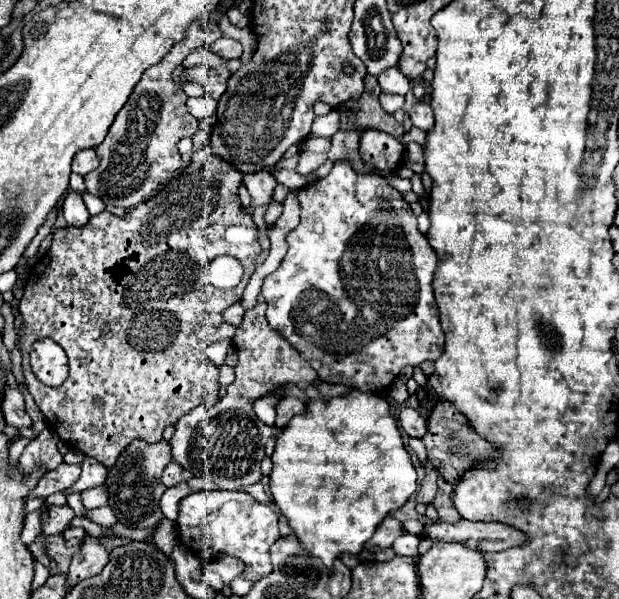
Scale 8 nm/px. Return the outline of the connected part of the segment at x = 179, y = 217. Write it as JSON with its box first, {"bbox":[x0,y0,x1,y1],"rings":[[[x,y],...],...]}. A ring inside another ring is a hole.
{"bbox":[19,144,261,468],"rings":[[[205,144],[193,154],[191,164],[179,176],[147,200],[151,208],[143,218],[137,218],[135,210],[127,212],[123,218],[101,212],[91,216],[89,224],[83,228],[59,228],[53,234],[49,252],[33,268],[25,284],[19,310],[25,320],[21,352],[29,392],[49,428],[61,440],[107,468],[117,462],[131,440],[141,438],[155,444],[161,440],[163,430],[175,426],[183,414],[199,404],[209,402],[209,406],[213,406],[217,402],[219,368],[207,358],[197,338],[197,328],[201,328],[201,318],[213,318],[225,308],[241,302],[243,290],[255,270],[253,258],[261,254],[257,226],[237,196],[241,182],[243,172],[231,168],[227,160],[215,156],[211,146]],[[153,212],[159,212],[159,218],[153,218]],[[223,254],[237,258],[245,270],[241,284],[233,290],[217,290],[207,282],[209,262]],[[43,338],[55,340],[69,358],[69,376],[55,388],[43,386],[29,366],[31,346]]]}

